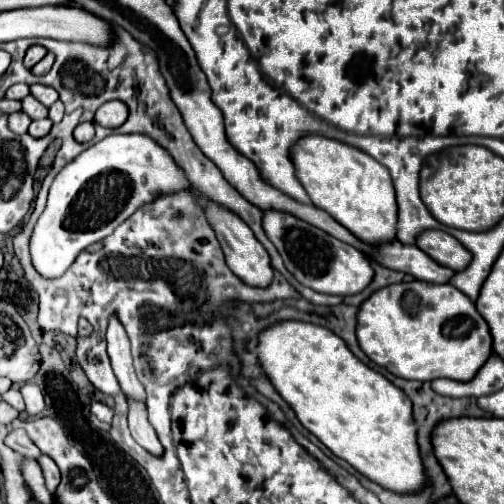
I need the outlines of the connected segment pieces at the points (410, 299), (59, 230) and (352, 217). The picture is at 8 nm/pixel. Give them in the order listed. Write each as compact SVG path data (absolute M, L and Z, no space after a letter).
M414 280L408 284L406 282L392 284L374 292L360 306L356 336L358 336L362 352L374 364L386 368L394 376L420 380L420 382L432 382L436 378L468 382L492 356L492 336L490 336L490 328L486 320L480 316L474 302L468 296L464 296L458 288L454 288L452 284L434 286L428 282Z
M112 134L100 140L68 162L54 178L48 192L48 204L38 218L30 240L34 268L44 278L62 276L82 250L110 236L138 206L152 202L154 196L180 188L188 188L186 176L172 156L154 144L154 140L148 140L148 136Z
M306 136L292 146L296 176L306 188L314 206L326 210L366 246L380 246L396 240L398 204L388 168L348 144L324 136Z

